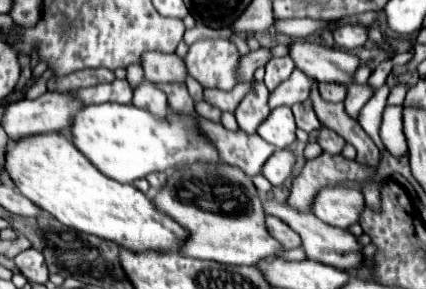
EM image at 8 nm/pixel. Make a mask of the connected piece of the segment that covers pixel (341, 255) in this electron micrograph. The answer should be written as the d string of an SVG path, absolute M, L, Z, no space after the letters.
M261 199L263 201L263 209L265 213L269 215L275 215L279 219L283 219L293 231L299 233L299 237L303 239L303 249L307 253L309 259L313 261L319 261L319 263L325 263L325 265L331 265L331 267L337 267L341 271L349 271L349 269L359 269L363 265L363 245L359 243L359 239L351 233L351 231L343 231L343 229L337 229L337 227L331 227L331 225L325 225L321 223L321 219L317 219L315 215L305 215L297 209L291 209L285 201L269 201L269 199Z

